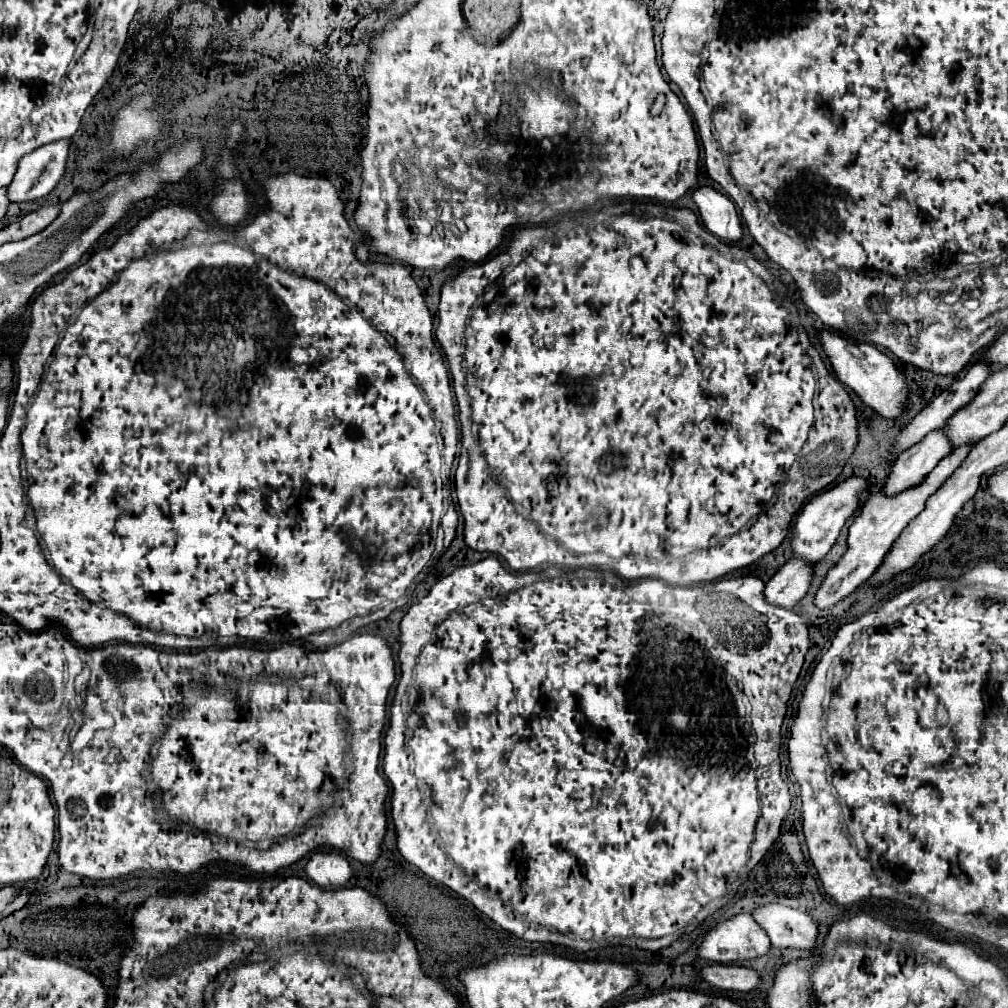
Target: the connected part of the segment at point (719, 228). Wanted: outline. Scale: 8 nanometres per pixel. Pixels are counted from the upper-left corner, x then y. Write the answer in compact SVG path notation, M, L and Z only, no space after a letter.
M697 187L693 191L693 201L699 207L703 225L727 243L741 239L741 223L733 201L711 187Z

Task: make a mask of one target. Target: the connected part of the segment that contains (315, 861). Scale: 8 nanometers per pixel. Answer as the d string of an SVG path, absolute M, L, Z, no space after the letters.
M329 851L329 853L313 853L309 857L305 871L317 887L337 889L349 881L349 877L351 877L349 871L353 871L353 869L345 855L341 855L337 851Z

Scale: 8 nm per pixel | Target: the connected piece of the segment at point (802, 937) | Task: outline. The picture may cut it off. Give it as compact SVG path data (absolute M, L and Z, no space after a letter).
M763 905L753 913L755 921L767 931L773 947L811 951L817 947L819 923L807 913L785 905Z

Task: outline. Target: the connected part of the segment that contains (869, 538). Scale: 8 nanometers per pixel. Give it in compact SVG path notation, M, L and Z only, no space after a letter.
M961 445L955 447L947 457L943 457L937 467L915 487L909 487L897 495L871 495L865 503L865 507L861 509L861 513L855 517L853 525L849 527L849 537L847 537L847 553L839 559L839 563L827 573L825 581L821 583L817 595L815 595L815 605L819 609L831 607L837 601L841 601L843 597L847 597L849 593L853 593L859 585L863 585L881 565L883 557L887 555L887 551L891 549L891 545L897 541L897 537L901 535L901 531L921 513L921 509L925 509L925 503L929 499L929 495L933 495L941 483L945 483L945 479L949 479L949 475L967 459L969 451L973 449L973 445Z

